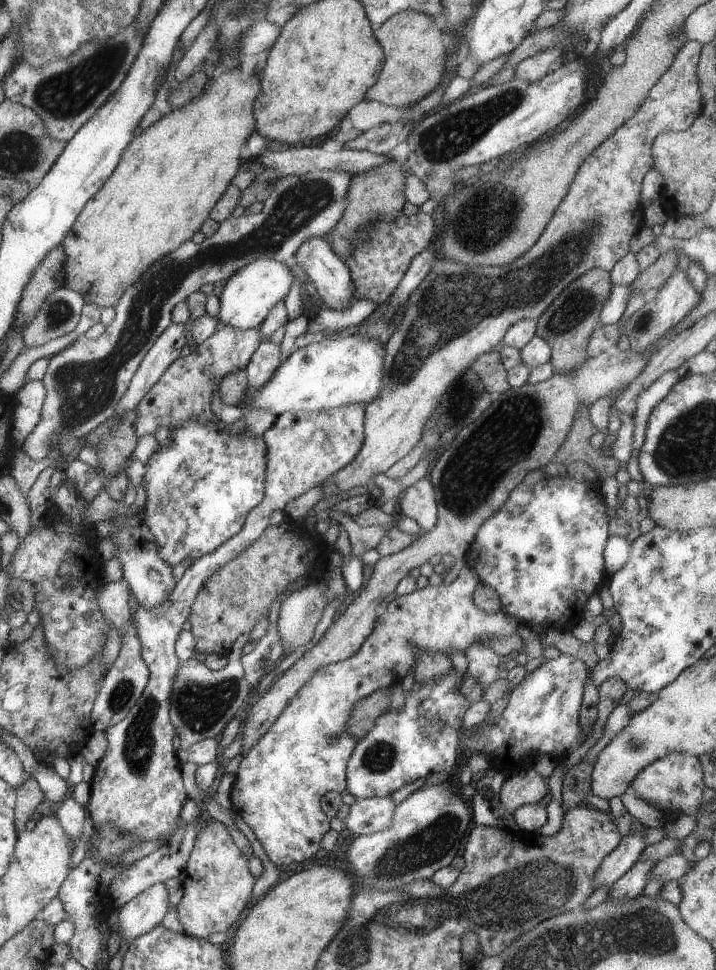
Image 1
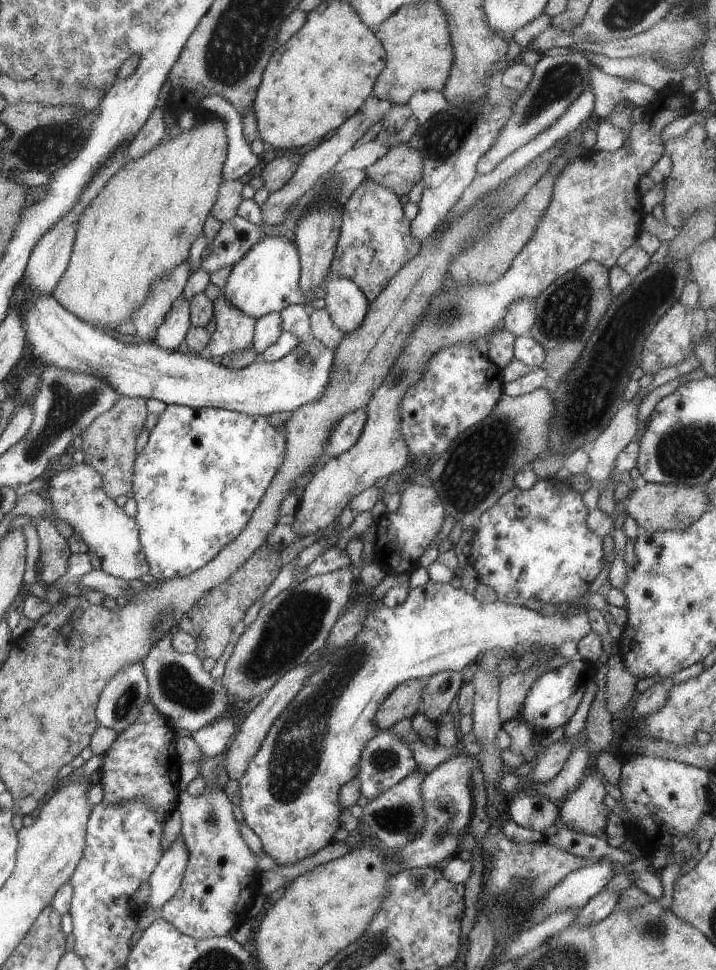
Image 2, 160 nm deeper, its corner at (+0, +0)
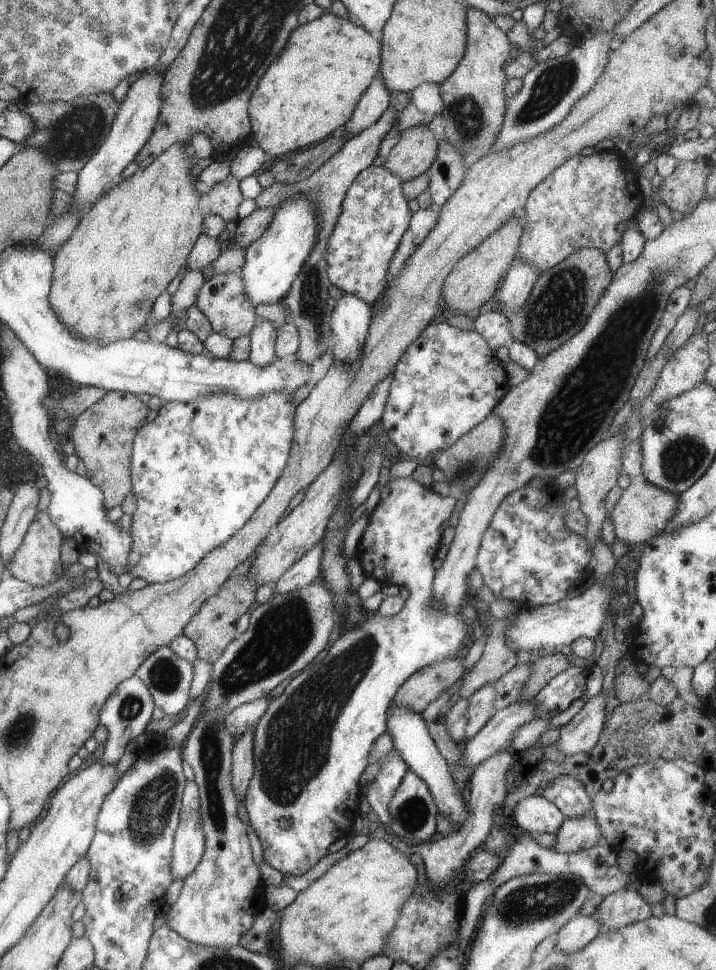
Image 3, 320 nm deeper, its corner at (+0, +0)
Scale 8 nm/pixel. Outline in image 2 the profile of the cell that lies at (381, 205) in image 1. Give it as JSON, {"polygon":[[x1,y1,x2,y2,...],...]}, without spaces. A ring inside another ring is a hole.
{"polygon":[[408,144,390,145,387,153,365,170,365,180,384,186,397,198,408,194,421,178,421,156]]}

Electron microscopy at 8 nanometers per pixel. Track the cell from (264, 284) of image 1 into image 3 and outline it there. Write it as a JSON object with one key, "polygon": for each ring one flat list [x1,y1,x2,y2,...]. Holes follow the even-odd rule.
{"polygon":[[303,191,285,199,276,208,263,234,245,247,244,263,238,269,244,293,254,306,260,302,278,303,286,297,290,284,317,240,317,229,316,208]]}

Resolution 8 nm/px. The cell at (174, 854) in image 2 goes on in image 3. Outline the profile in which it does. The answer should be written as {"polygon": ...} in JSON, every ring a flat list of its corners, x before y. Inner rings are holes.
{"polygon":[[187,781,177,828,174,830,170,858,170,873,175,879,184,878,195,868,204,851,204,834,199,814,198,786]]}

